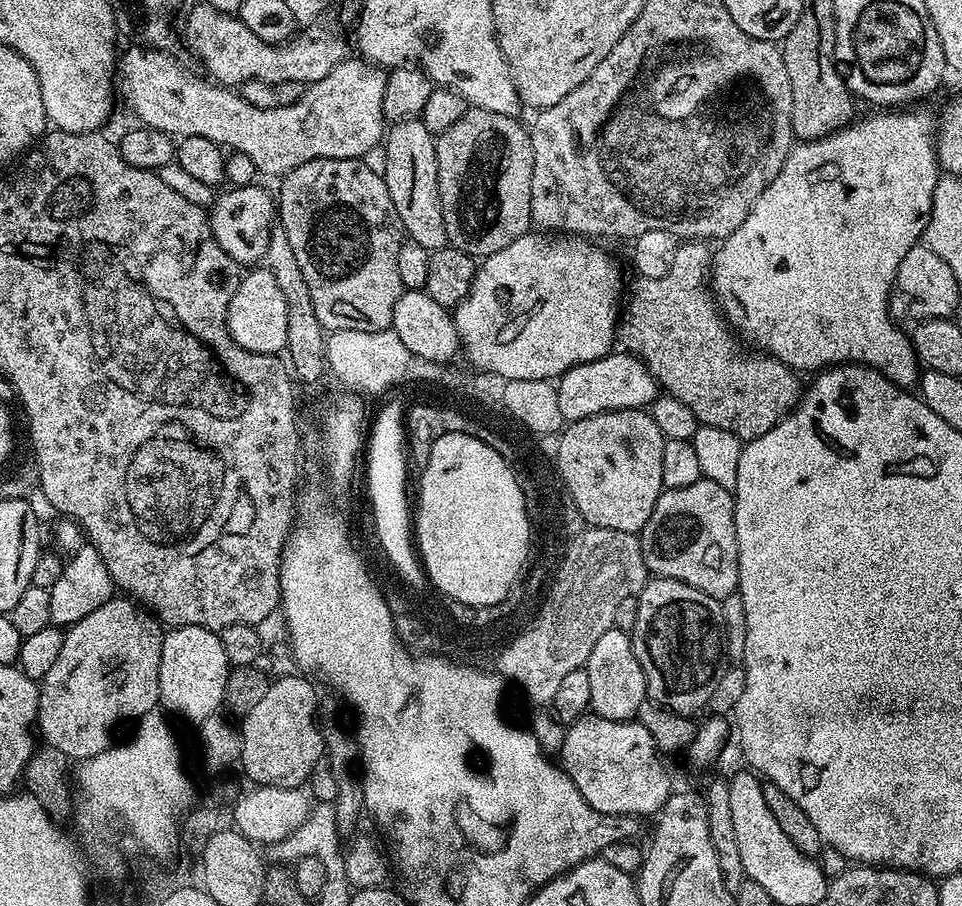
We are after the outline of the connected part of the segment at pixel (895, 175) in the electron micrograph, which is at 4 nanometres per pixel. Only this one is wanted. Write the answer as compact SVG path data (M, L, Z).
M876 110L873 111L876 112L873 116L864 116L861 120L860 117L853 119L845 128L831 132L821 140L793 143L782 170L778 170L770 186L762 190L762 194L746 214L746 222L742 222L742 226L738 226L734 234L722 241L717 247L720 249L715 249L710 269L710 287L725 321L741 337L744 335L752 343L749 345L778 358L787 368L815 374L838 364L864 364L868 368L878 370L898 387L907 389L913 387L912 383L919 378L920 372L922 373L922 365L916 358L909 333L899 328L901 325L889 312L889 299L902 258L906 258L906 254L915 244L921 243L931 216L931 199L934 198L935 186L940 180L942 169L940 161L936 158L934 116L928 112L908 111L912 110Z

